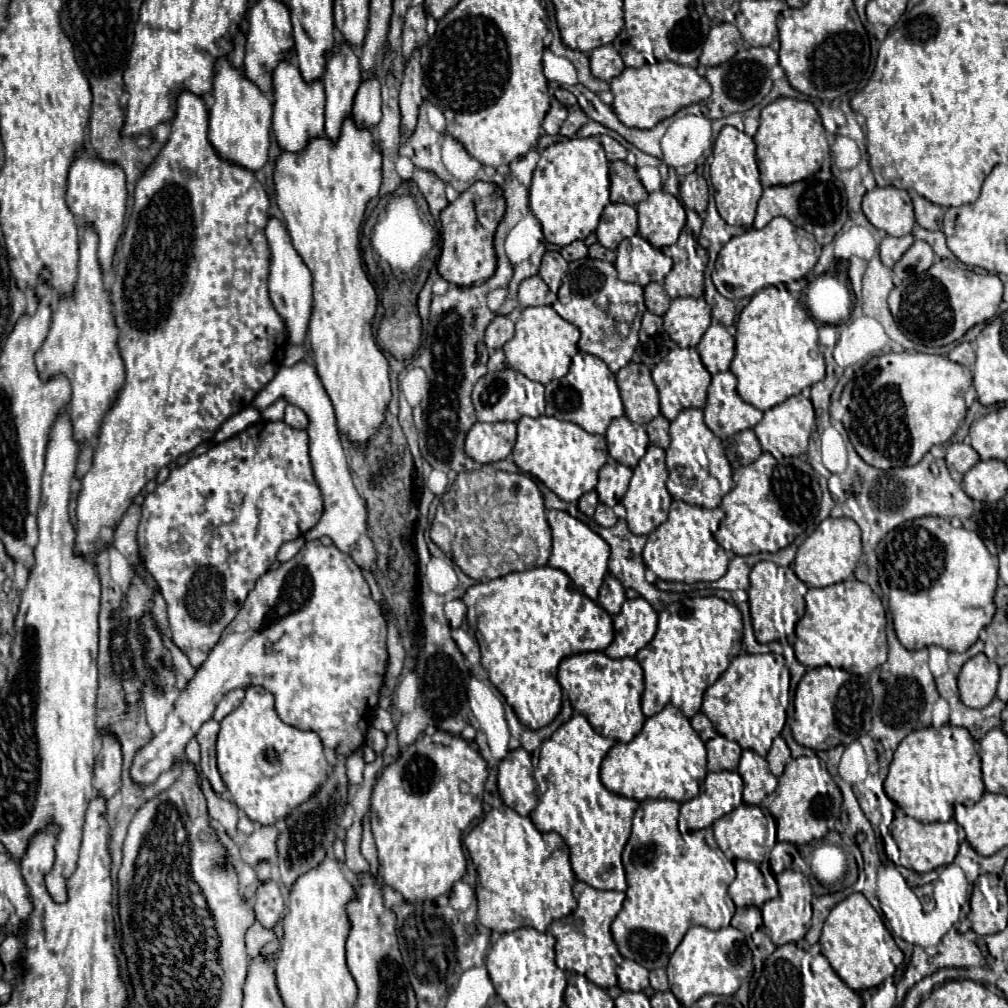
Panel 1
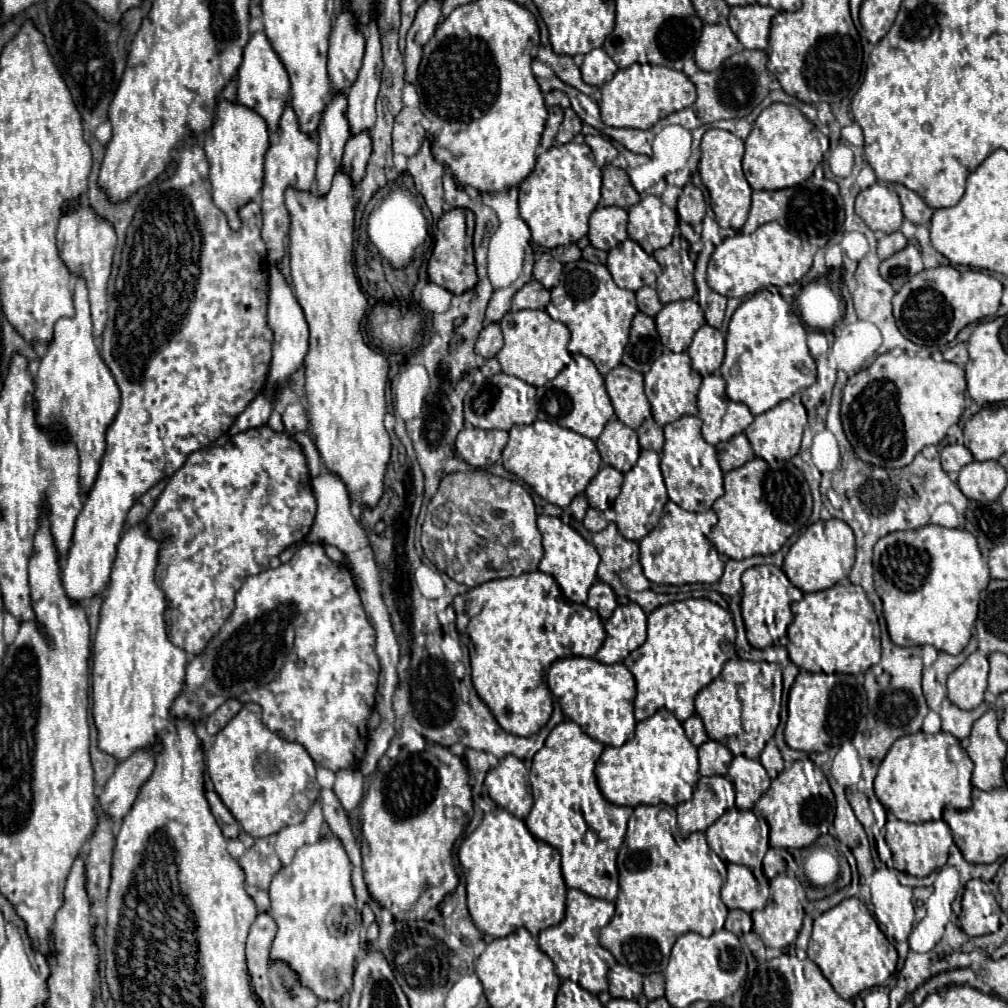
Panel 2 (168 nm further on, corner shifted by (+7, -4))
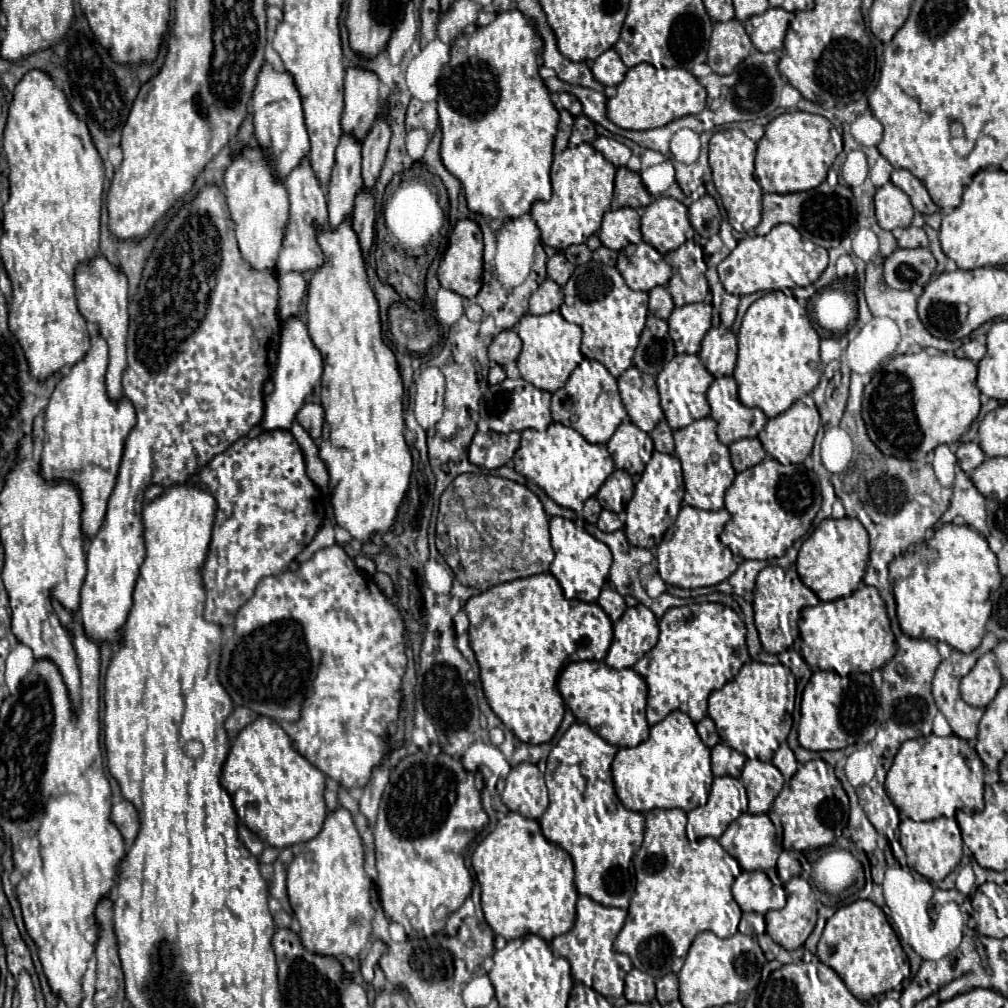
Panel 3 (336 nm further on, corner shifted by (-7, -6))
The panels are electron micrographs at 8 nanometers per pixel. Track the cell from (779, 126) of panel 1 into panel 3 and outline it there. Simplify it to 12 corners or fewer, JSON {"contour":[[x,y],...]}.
{"contour":[[824,116],[766,126],[754,176],[768,194],[822,184],[842,151]]}

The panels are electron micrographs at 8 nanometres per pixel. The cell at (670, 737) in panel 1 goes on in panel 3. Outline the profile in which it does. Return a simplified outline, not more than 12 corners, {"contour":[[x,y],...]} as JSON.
{"contour":[[674,710],[612,762],[634,812],[704,806],[710,748]]}

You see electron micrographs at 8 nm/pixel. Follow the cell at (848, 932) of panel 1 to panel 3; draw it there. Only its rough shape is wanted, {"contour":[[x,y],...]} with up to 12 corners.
{"contour":[[886,914],[828,918],[818,958],[860,1002],[902,990],[909,961]]}

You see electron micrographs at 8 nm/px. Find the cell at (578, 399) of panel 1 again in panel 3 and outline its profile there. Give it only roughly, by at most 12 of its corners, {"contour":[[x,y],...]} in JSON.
{"contour":[[584,358],[552,418],[606,444],[626,418],[616,378]]}

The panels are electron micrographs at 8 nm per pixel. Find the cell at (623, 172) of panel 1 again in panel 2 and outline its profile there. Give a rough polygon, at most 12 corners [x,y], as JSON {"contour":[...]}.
{"contour":[[602,168],[602,206],[630,208],[640,202],[626,170]]}

